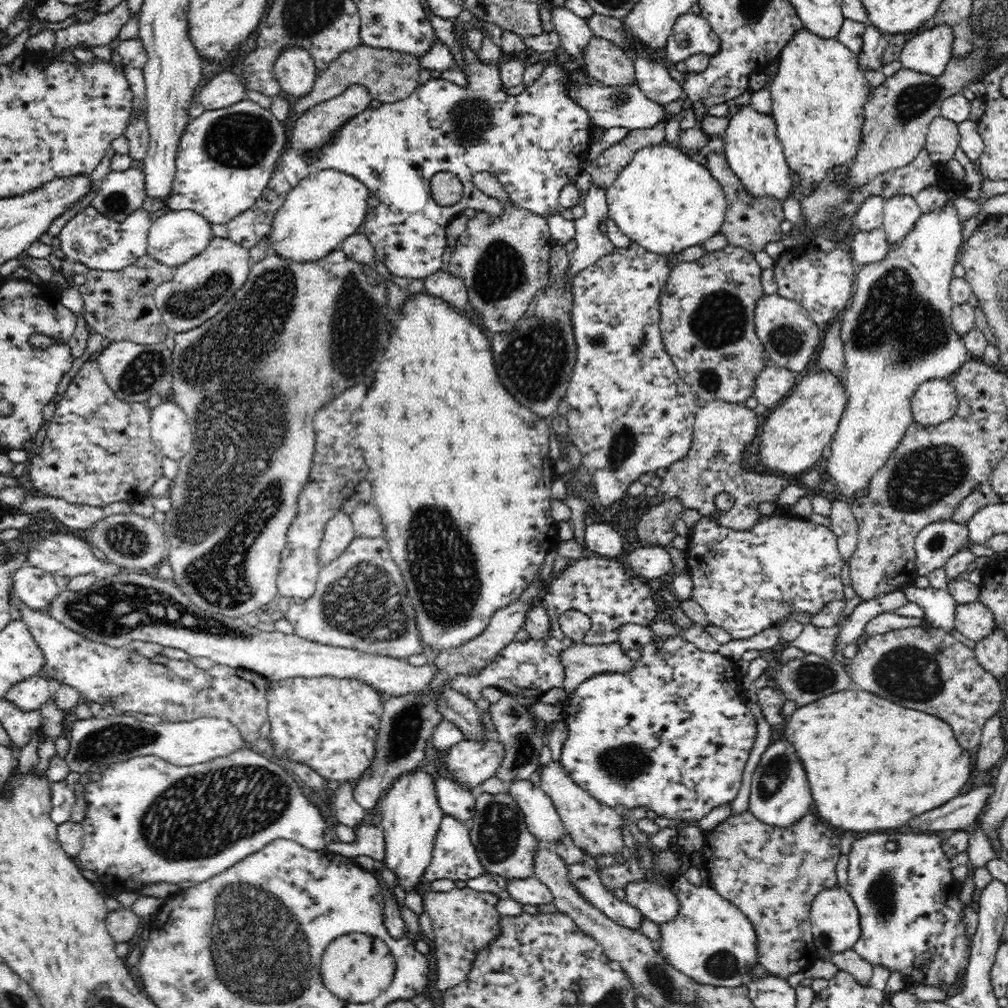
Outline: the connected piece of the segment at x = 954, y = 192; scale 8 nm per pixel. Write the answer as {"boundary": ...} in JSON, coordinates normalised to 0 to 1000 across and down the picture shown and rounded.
{"boundary":[[[942,184],[938,187],[938,200],[933,204],[921,210],[914,210],[913,216],[907,220],[908,224],[906,228],[903,228],[902,232],[899,232],[895,239],[883,244],[880,254],[869,261],[859,262],[850,265],[849,274],[847,278],[847,290],[844,295],[843,306],[839,306],[839,310],[835,312],[835,323],[834,334],[837,340],[837,353],[839,356],[838,367],[838,388],[840,393],[840,402],[833,415],[830,428],[824,437],[824,450],[820,456],[819,466],[821,466],[821,472],[826,475],[826,480],[830,484],[829,490],[843,492],[849,492],[851,486],[855,486],[861,482],[863,475],[878,461],[878,458],[883,454],[883,451],[889,442],[893,440],[895,433],[897,433],[899,426],[903,421],[907,420],[906,409],[904,406],[904,395],[907,388],[915,381],[925,376],[940,376],[947,372],[947,370],[958,360],[958,353],[960,348],[956,344],[956,338],[950,334],[946,324],[944,324],[944,310],[946,301],[942,295],[942,281],[946,274],[947,263],[951,260],[951,252],[956,246],[955,225],[956,219],[952,218],[950,214],[950,207],[946,203],[946,199],[954,193],[954,188],[949,187],[947,184]]]}

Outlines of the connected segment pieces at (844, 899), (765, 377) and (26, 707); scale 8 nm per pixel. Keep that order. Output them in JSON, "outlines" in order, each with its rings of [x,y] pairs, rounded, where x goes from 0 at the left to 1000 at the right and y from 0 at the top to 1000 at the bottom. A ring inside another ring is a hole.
{"outlines":[[[[829,879],[813,885],[805,895],[804,911],[807,934],[813,950],[845,941],[853,931],[852,903],[838,880]]],[[[763,360],[749,377],[747,393],[756,403],[768,405],[790,383],[791,371]]],[[[36,669],[12,681],[5,690],[24,705],[39,704],[49,692],[50,677]]]]}

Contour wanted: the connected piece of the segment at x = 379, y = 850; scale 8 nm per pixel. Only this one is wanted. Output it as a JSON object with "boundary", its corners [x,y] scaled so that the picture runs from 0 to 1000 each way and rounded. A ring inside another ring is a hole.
{"boundary":[[[355,818],[351,821],[351,824],[352,835],[347,837],[331,835],[325,838],[323,843],[342,850],[353,851],[361,848],[372,854],[379,854],[382,847],[382,836],[378,820],[374,818]]]}

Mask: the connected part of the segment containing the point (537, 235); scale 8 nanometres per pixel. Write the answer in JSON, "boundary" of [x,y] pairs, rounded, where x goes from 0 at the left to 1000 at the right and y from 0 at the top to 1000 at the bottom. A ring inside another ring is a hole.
{"boundary":[[[502,196],[498,200],[496,214],[486,214],[479,208],[470,208],[470,214],[463,216],[462,228],[454,234],[444,269],[462,281],[464,305],[469,312],[478,313],[476,322],[488,330],[506,328],[530,300],[532,292],[544,286],[548,267],[546,254],[550,243],[541,215],[516,206]]]}

